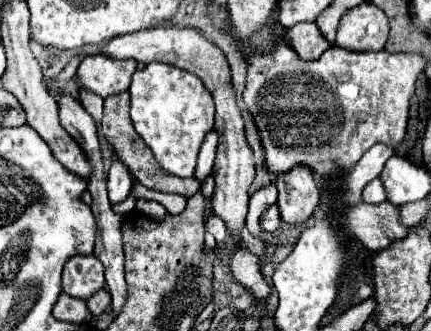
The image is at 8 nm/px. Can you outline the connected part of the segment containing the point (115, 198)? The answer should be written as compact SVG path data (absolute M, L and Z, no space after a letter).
M117 161L111 165L109 175L107 175L107 191L109 191L109 203L111 205L119 205L123 203L129 193L131 193L131 185L133 185L133 177L129 173L129 169Z

